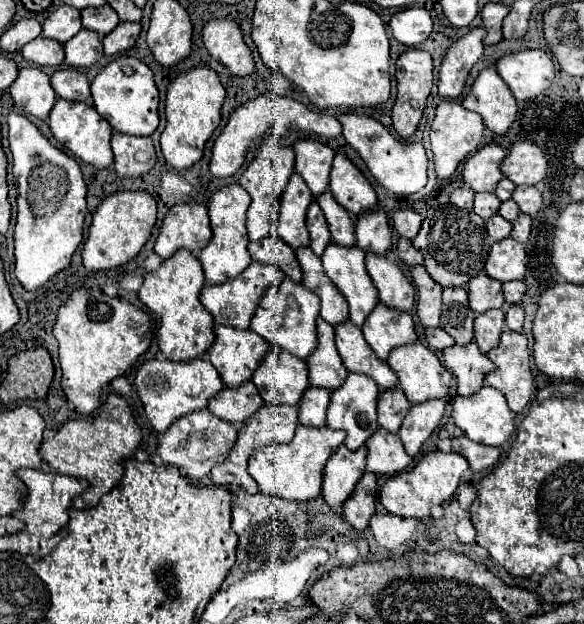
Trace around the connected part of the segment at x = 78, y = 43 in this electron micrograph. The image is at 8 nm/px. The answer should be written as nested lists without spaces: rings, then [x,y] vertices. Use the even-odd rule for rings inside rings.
[[[82,28],[76,36],[72,36],[64,44],[64,52],[66,52],[66,62],[72,68],[88,68],[104,54],[100,36],[86,28]]]

